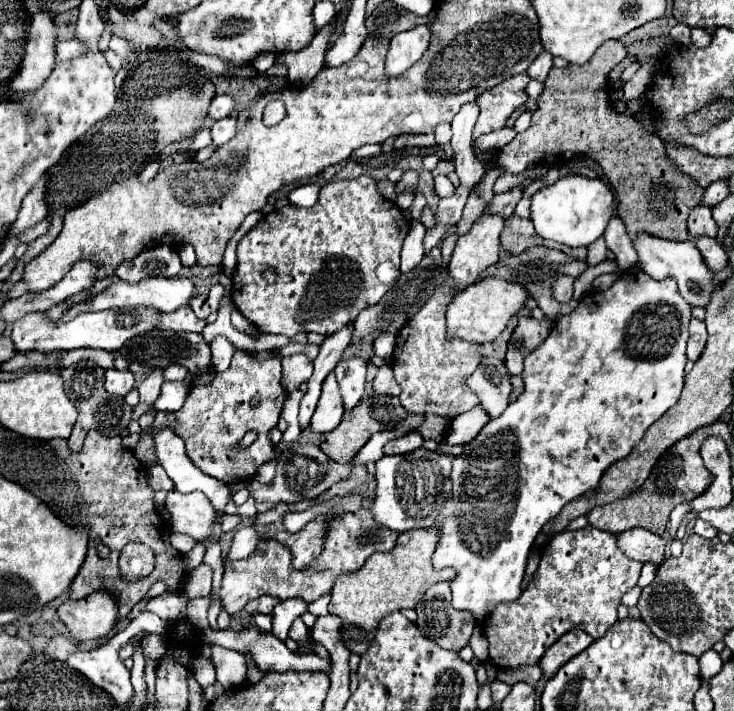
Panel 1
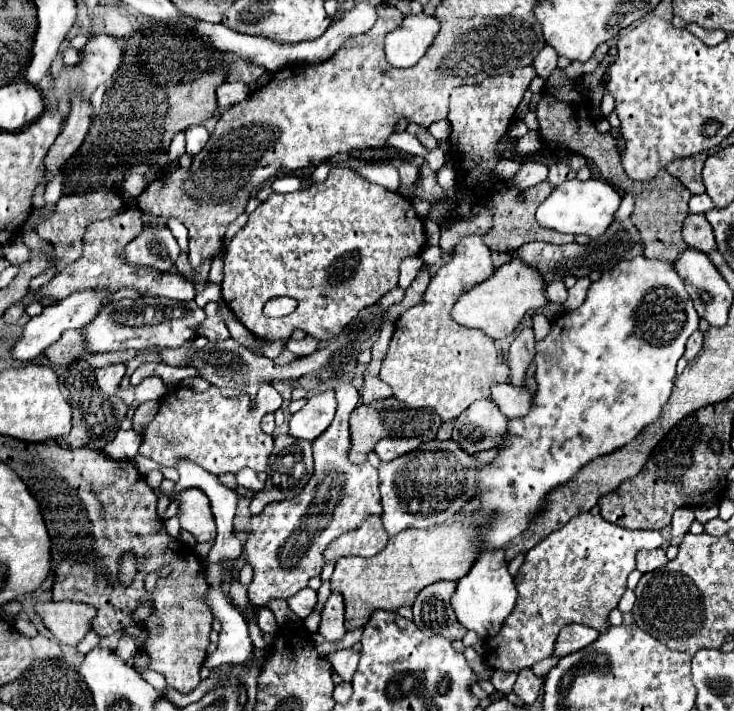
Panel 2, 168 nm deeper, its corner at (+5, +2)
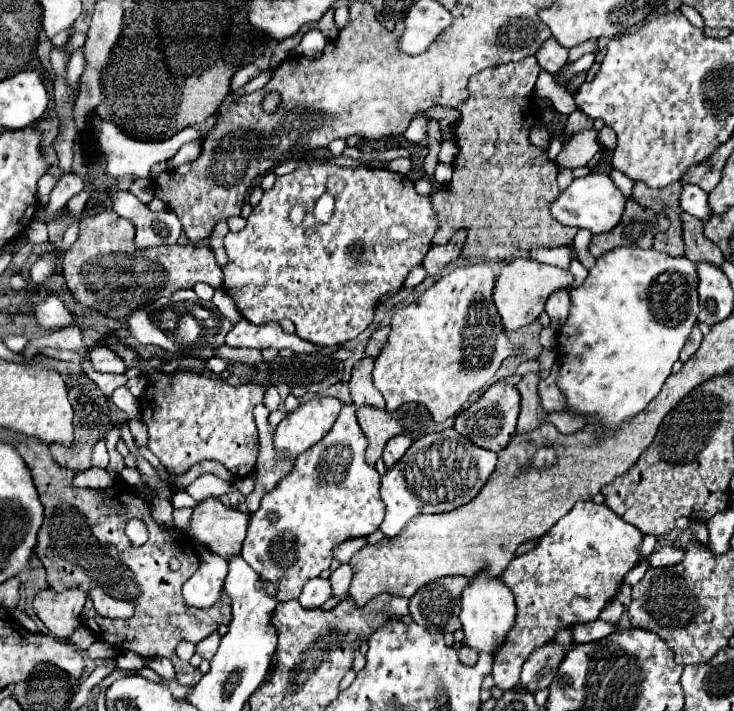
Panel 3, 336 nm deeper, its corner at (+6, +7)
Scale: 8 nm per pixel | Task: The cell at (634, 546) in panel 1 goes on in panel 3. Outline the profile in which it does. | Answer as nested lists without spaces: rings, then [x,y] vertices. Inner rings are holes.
[[[662,546],[656,552],[652,552],[646,560],[650,566],[674,566],[676,562],[680,562],[684,558],[682,548],[674,548],[674,546]]]

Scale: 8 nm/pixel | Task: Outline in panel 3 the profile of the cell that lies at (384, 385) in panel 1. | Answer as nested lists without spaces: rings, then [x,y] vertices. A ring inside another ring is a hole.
[[[362,358],[352,368],[350,394],[352,394],[354,406],[370,404],[376,408],[384,408],[384,398],[372,380],[372,368],[374,368],[374,358]]]

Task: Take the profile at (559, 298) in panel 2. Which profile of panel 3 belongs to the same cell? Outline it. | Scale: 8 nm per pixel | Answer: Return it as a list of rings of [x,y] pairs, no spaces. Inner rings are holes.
[[[566,288],[554,290],[546,302],[546,312],[552,320],[552,328],[558,330],[564,324],[564,318],[568,316],[568,308],[570,308],[570,296]]]

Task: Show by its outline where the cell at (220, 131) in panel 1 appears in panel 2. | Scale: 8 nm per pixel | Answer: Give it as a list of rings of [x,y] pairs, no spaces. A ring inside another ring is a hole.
[[[203,125],[187,127],[185,135],[187,135],[187,155],[191,155],[191,157],[195,157],[205,147],[205,143],[209,139],[209,131]]]

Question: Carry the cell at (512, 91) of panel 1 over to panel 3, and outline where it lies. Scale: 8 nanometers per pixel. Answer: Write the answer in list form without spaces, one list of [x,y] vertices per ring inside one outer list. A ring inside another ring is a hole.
[[[534,56],[520,62],[502,64],[496,68],[482,70],[468,80],[468,98],[456,106],[460,112],[460,122],[454,130],[454,142],[458,146],[458,156],[454,158],[454,176],[444,192],[434,192],[430,196],[432,208],[438,216],[438,230],[434,234],[434,244],[446,244],[458,228],[468,228],[468,238],[464,244],[462,258],[488,258],[488,260],[508,260],[518,250],[532,248],[558,248],[570,246],[578,228],[560,226],[548,210],[548,204],[558,190],[556,174],[558,166],[548,162],[546,156],[530,144],[528,130],[536,122],[536,112],[530,106],[530,94],[534,90],[540,66]]]

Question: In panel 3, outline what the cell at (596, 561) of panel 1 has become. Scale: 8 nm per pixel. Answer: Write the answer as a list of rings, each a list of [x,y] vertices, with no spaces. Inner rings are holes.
[[[576,502],[574,508],[560,518],[550,532],[546,532],[534,550],[514,558],[508,568],[504,570],[504,574],[500,576],[500,580],[514,592],[516,598],[516,622],[512,626],[512,630],[508,632],[504,644],[498,648],[498,652],[494,654],[494,668],[492,668],[492,676],[498,688],[502,690],[510,690],[518,684],[520,678],[520,668],[524,664],[524,660],[540,646],[548,644],[556,630],[564,630],[570,628],[574,624],[580,622],[592,622],[598,618],[598,614],[602,612],[602,608],[606,606],[606,602],[610,598],[616,596],[618,588],[624,582],[624,576],[628,570],[632,570],[638,562],[640,562],[640,546],[642,546],[644,534],[636,528],[630,526],[628,522],[624,522],[622,518],[618,518],[610,508],[606,508],[604,504],[596,504],[596,502]]]

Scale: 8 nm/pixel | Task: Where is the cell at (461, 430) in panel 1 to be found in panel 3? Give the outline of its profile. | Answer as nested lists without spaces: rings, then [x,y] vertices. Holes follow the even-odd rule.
[[[494,384],[476,402],[472,402],[468,410],[464,410],[456,418],[454,428],[456,428],[458,434],[468,438],[472,444],[476,444],[480,448],[486,448],[486,450],[492,450],[492,452],[500,452],[512,440],[512,436],[516,434],[518,410],[520,410],[518,390],[514,386]]]

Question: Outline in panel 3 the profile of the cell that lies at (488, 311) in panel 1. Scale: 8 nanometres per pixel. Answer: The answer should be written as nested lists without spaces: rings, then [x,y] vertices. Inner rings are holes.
[[[516,258],[514,262],[506,262],[492,290],[492,302],[502,318],[504,330],[518,330],[530,324],[532,320],[536,320],[544,310],[546,298],[552,294],[552,290],[566,288],[570,282],[572,282],[572,274],[568,270],[540,264],[532,258]]]

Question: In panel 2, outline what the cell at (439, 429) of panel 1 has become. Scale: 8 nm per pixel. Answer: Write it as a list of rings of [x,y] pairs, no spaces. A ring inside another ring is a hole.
[[[395,397],[373,401],[369,405],[359,405],[351,413],[351,451],[349,451],[349,461],[351,463],[363,463],[367,461],[367,455],[375,449],[377,441],[385,437],[419,437],[423,443],[435,439],[439,425],[429,425],[425,421],[425,409],[407,409],[401,401]]]

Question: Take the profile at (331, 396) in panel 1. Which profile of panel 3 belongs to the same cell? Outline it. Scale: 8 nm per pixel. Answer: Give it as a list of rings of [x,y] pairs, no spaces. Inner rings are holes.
[[[332,396],[312,398],[290,412],[276,428],[274,444],[286,450],[286,456],[296,458],[312,444],[316,444],[332,428],[340,412],[340,400]]]

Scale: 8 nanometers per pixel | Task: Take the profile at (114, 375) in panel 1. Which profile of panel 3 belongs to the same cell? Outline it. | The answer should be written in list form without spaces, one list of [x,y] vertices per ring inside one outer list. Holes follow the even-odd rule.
[[[106,346],[92,348],[90,358],[92,358],[94,370],[98,370],[98,372],[124,372],[126,370],[124,360]]]

